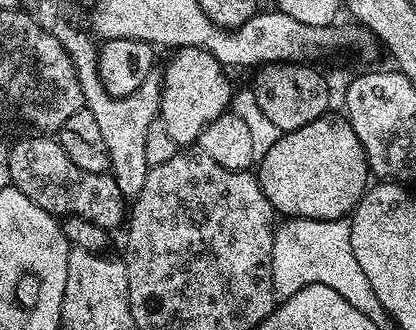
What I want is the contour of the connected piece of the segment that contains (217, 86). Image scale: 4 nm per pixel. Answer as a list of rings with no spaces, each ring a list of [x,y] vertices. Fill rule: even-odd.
[[[183,46],[175,49],[171,54],[174,55],[171,56],[166,71],[161,71],[160,74],[162,98],[158,102],[158,112],[160,121],[164,124],[164,128],[168,128],[172,140],[176,140],[176,144],[180,148],[190,148],[197,143],[204,128],[208,128],[208,124],[212,124],[212,120],[216,120],[231,109],[232,89],[230,90],[230,82],[226,79],[227,71],[216,60],[216,56],[212,56],[207,50],[201,50],[195,46]]]

